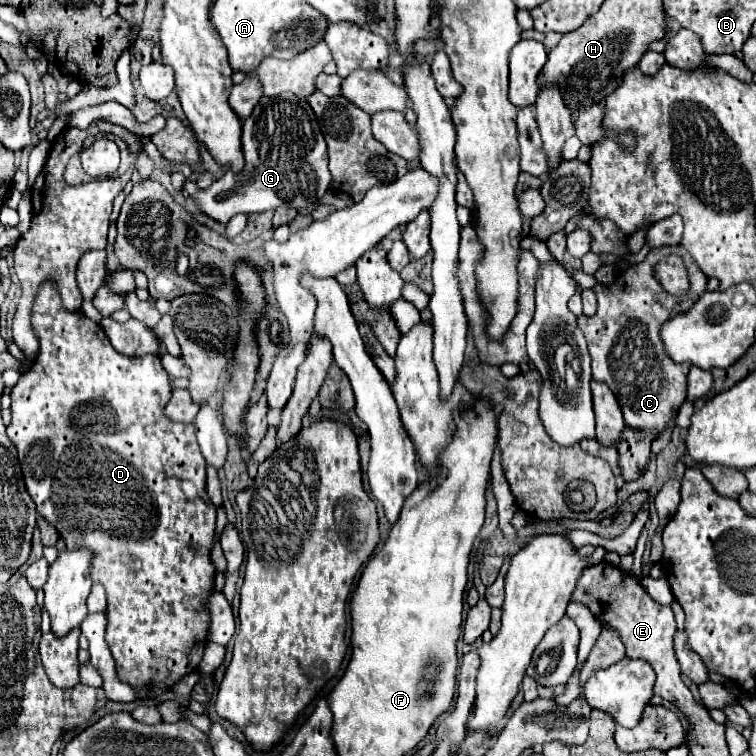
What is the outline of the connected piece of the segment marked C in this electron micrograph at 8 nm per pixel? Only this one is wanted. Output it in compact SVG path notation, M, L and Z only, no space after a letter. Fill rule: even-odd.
M665 246L651 250L643 262L621 270L613 284L605 286L597 282L593 286L599 302L597 312L591 318L579 316L577 324L587 340L593 380L601 380L611 388L629 428L637 428L639 432L653 432L653 436L659 438L665 432L669 420L677 414L679 406L685 402L687 374L691 366L675 364L667 358L659 340L659 326L681 308L687 310L691 304L695 304L697 298L701 298L705 292L705 284L707 278L689 258L685 248ZM671 254L681 256L685 270L689 272L689 292L685 296L663 292L663 288L659 288L659 280L653 276L655 264L659 264L663 256Z

